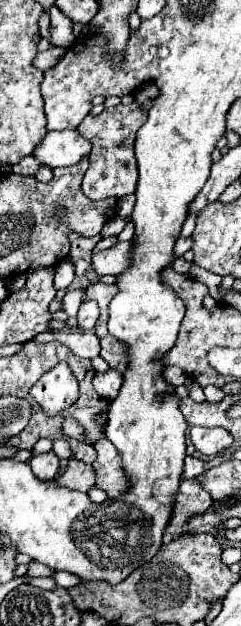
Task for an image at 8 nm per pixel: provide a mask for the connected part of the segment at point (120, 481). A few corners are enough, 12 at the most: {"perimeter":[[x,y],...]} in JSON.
{"perimeter":[[107,411],[95,415],[97,487],[107,497],[127,491],[121,457],[105,437]]}

